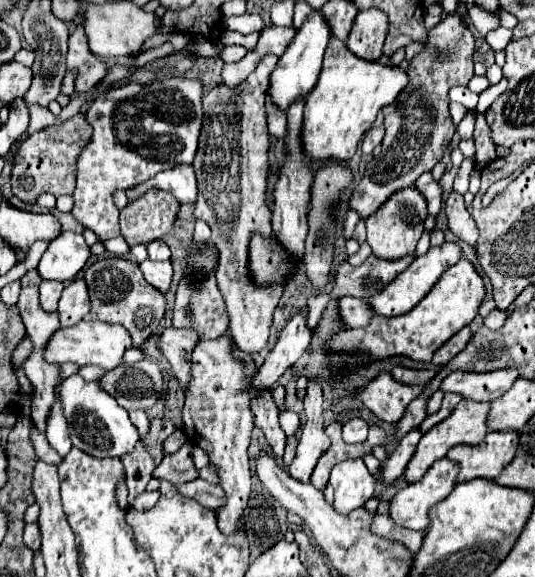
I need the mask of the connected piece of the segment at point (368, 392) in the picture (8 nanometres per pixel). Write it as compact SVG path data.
M379 373L377 377L373 377L363 389L357 389L357 399L371 409L381 421L387 423L397 423L409 401L413 401L417 395L421 395L421 391L427 389L429 383L425 385L403 385L399 381L395 381L389 373Z

